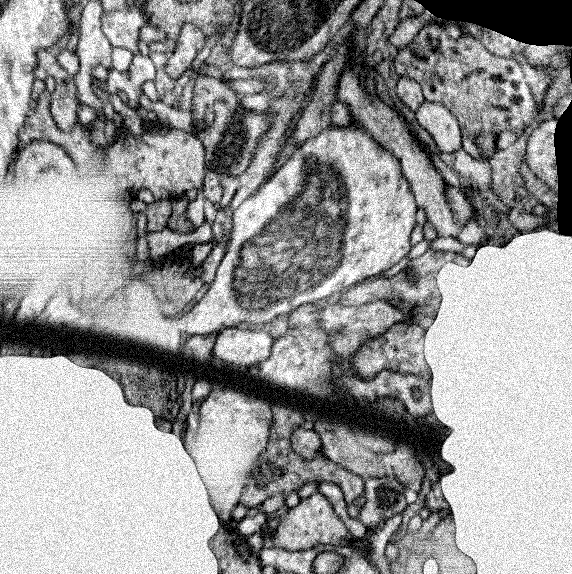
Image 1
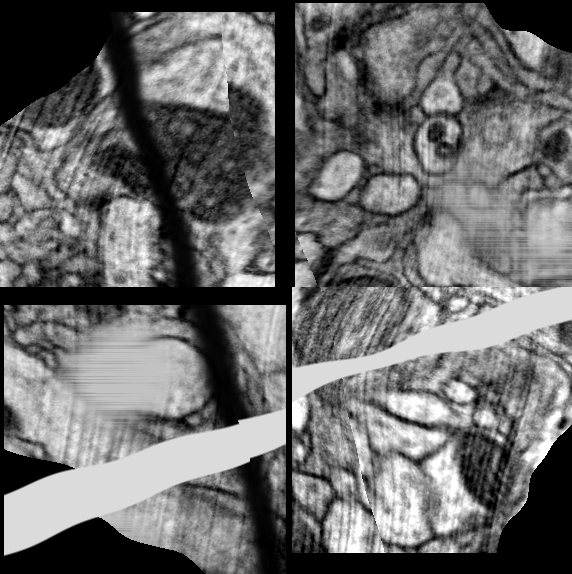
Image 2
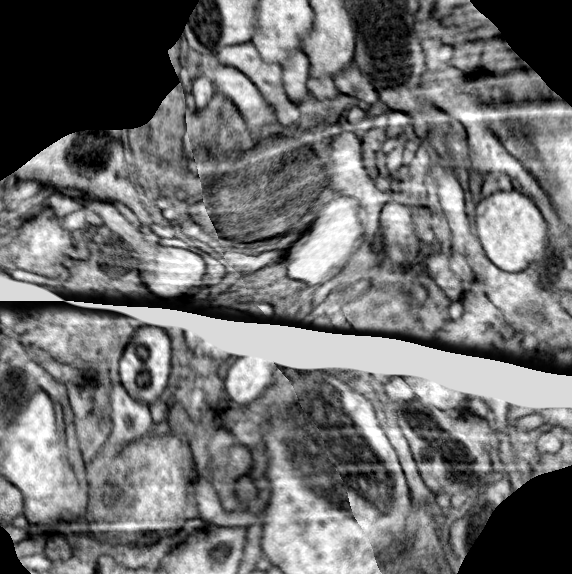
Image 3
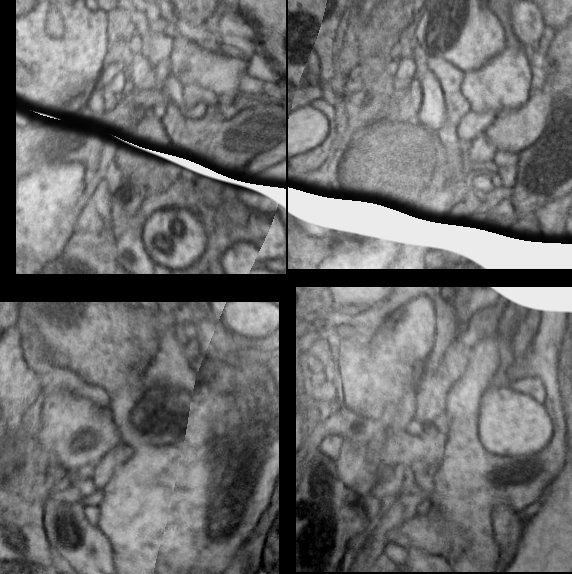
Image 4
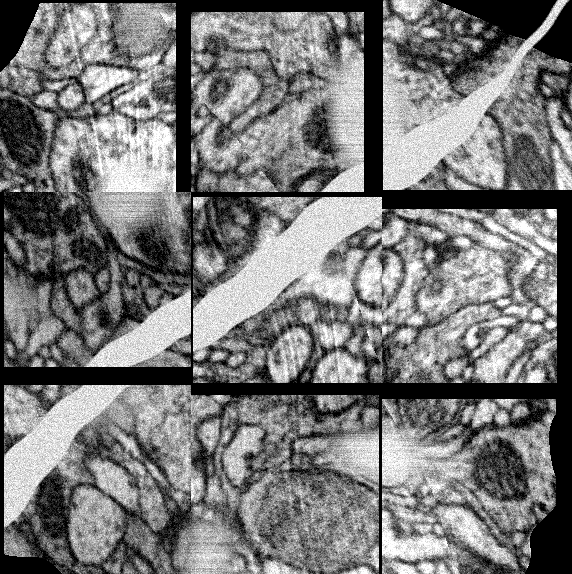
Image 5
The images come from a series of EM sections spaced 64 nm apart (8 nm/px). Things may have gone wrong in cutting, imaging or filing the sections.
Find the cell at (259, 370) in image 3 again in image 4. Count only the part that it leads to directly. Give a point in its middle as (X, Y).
(252, 317)

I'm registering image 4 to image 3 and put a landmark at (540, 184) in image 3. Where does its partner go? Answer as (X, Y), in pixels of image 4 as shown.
(567, 420)

